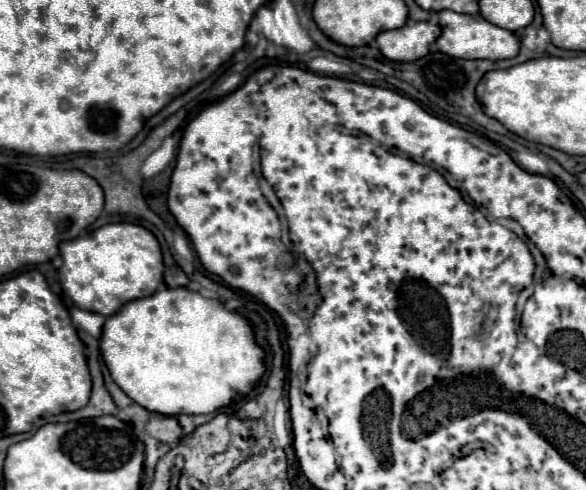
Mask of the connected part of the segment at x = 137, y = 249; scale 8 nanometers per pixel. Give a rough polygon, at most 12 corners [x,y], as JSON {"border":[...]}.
{"border":[[127,222],[59,244],[59,282],[111,316],[163,282],[159,242]]}

